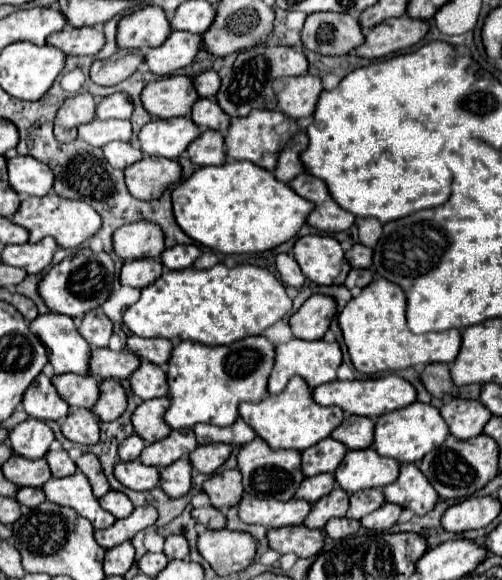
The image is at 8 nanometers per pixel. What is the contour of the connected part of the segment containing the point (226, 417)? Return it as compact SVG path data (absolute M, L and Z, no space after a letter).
M247 336L223 348L179 342L173 348L167 376L171 406L165 420L171 428L193 428L199 422L231 426L239 416L241 402L259 402L267 394L267 380L275 362L275 344L265 336Z

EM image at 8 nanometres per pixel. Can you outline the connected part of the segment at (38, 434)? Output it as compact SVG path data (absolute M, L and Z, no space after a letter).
M35 418L21 422L9 434L9 444L13 452L31 460L43 458L49 452L49 446L53 440L55 436L53 436L53 430L47 426L47 422L41 422Z

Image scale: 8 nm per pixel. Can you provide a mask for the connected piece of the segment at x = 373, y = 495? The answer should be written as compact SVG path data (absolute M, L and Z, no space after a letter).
M359 490L355 494L351 494L351 506L349 506L349 512L347 512L347 518L363 518L367 514L371 514L373 510L377 510L379 506L383 506L385 502L385 496L381 490Z

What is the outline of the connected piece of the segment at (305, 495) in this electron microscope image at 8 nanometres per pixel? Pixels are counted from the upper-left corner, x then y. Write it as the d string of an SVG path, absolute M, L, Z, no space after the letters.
M325 472L325 474L319 474L319 476L311 476L311 478L305 478L299 486L299 490L295 492L295 498L303 498L307 502L317 502L321 496L327 496L331 490L335 488L335 476Z

